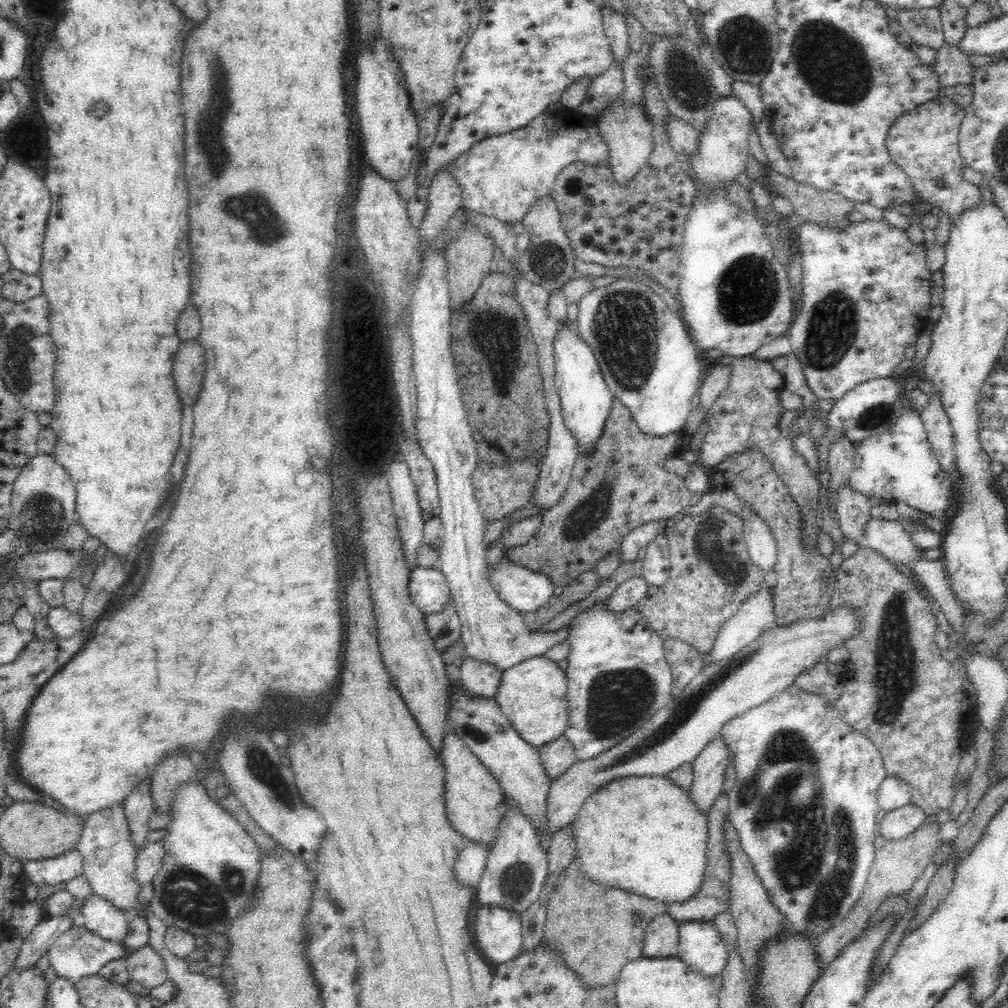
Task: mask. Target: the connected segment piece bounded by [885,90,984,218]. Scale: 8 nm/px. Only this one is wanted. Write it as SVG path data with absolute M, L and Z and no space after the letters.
M940 90L939 95L934 100L922 104L914 111L904 114L898 119L894 125L890 127L885 140L886 148L892 161L896 163L901 170L907 175L915 194L921 196L923 201L928 201L930 208L937 206L946 216L950 217L959 215L961 212L967 211L983 200L981 189L966 181L961 175L965 171L965 162L959 153L959 132L960 123L968 116L967 108L955 104L949 98L944 90Z

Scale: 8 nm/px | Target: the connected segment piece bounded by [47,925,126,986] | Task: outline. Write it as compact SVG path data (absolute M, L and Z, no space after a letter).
M83 925L70 927L66 932L63 932L51 944L47 955L49 966L56 972L58 978L68 979L75 986L84 977L98 975L98 971L110 960L126 957L121 943L104 940Z

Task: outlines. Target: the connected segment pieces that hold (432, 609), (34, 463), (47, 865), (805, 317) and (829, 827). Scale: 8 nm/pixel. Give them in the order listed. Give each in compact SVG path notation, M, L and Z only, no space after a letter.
M416 567L410 573L409 593L425 615L440 612L451 600L449 583L439 568Z
M37 453L13 484L11 498L12 517L9 529L20 539L30 553L60 550L68 528L77 523L76 489L70 475L56 463L53 455Z
M67 851L58 856L22 862L24 881L36 885L38 890L44 886L67 883L83 874L83 860L79 851Z
M884 218L874 220L864 219L860 222L850 222L844 228L832 228L831 226L821 226L817 222L805 222L798 226L801 259L803 266L803 294L798 302L798 307L793 318L793 322L788 328L787 334L790 339L792 350L790 353L796 355L800 361L804 379L808 390L816 395L819 400L832 400L833 404L840 400L848 391L851 391L857 384L871 381L877 378L888 378L895 376L895 370L903 360L904 351L910 346L914 346L919 338L919 334L928 328L929 313L932 306L932 274L926 265L926 247L923 244L915 243L908 237L906 228L891 225Z
M790 685L770 700L764 701L764 704L751 708L743 715L729 720L723 726L719 736L725 740L731 764L736 771L735 785L727 794L730 800L729 820L739 836L742 851L752 861L754 872L764 885L768 893L768 899L784 916L788 930L792 930L797 936L806 935L806 937L812 939L812 943L816 944L820 935L841 923L850 914L852 908L855 907L855 904L859 902L863 895L868 873L875 859L874 842L876 837L879 836L879 827L876 823L876 814L881 810L878 803L878 789L887 777L887 770L881 752L867 736L848 724L829 701L818 696L815 692L808 692L796 685Z

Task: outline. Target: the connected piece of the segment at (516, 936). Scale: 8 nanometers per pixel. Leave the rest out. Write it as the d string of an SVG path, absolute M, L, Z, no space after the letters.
M479 904L475 923L476 948L484 958L502 964L522 951L520 912L511 911L507 907Z

